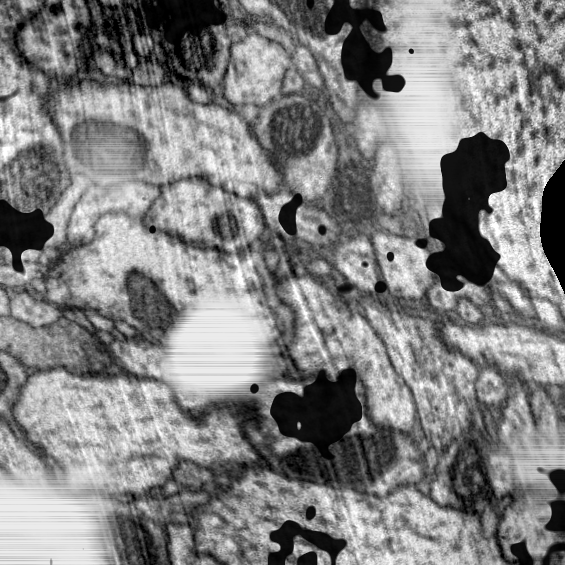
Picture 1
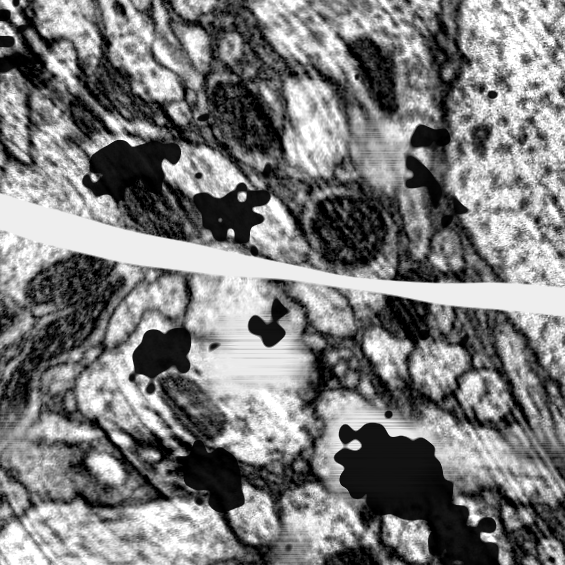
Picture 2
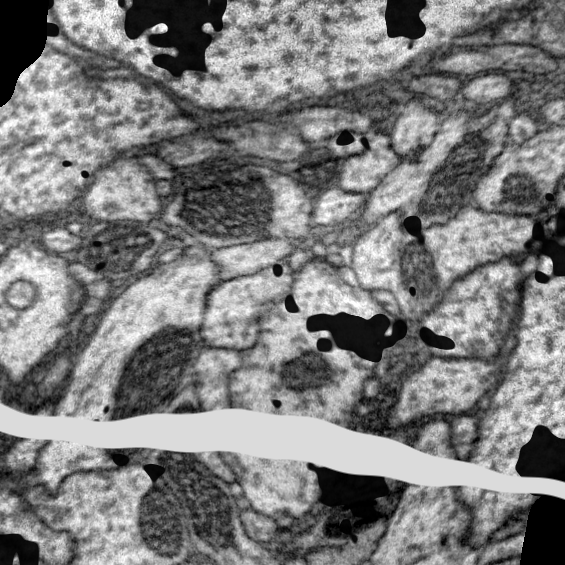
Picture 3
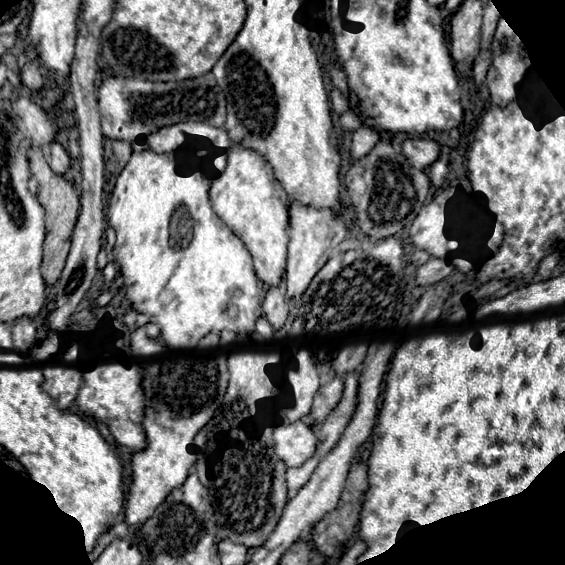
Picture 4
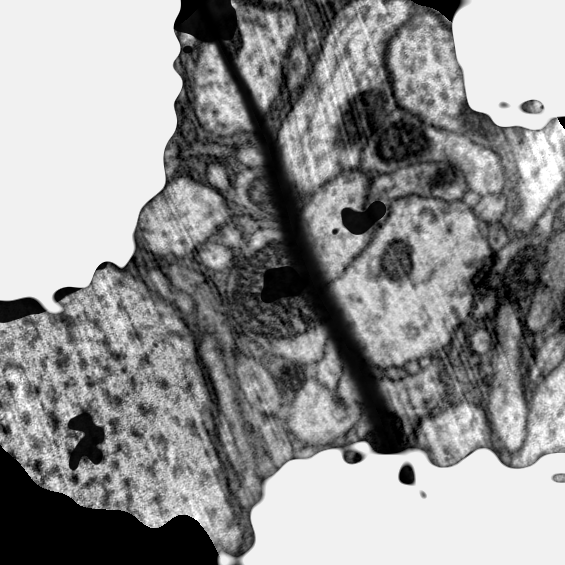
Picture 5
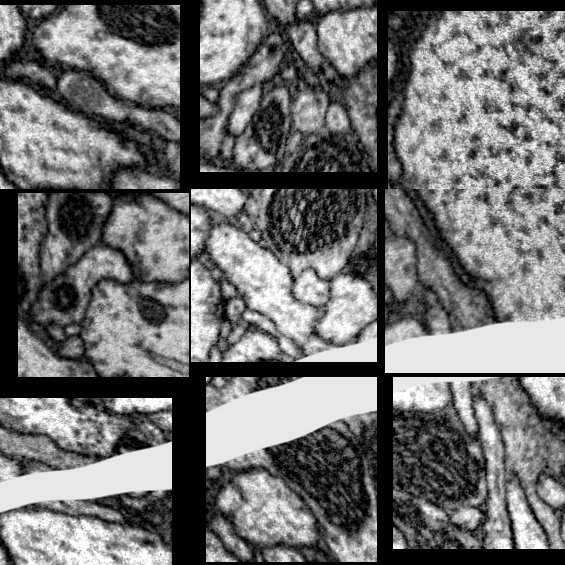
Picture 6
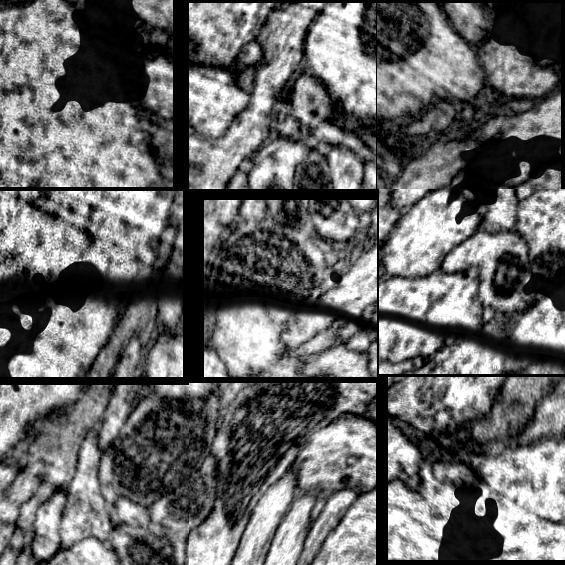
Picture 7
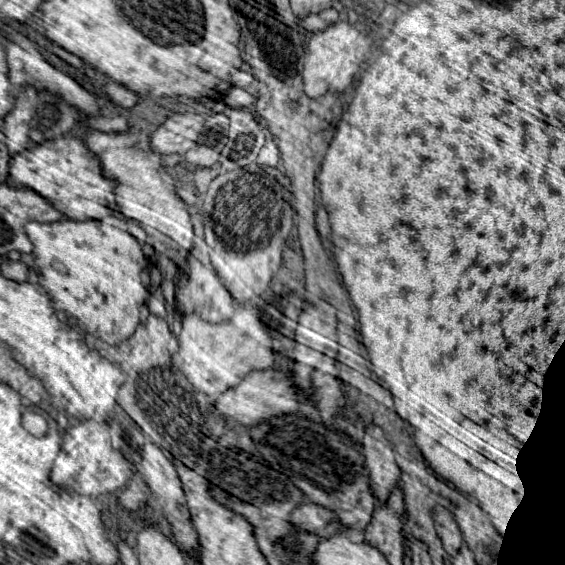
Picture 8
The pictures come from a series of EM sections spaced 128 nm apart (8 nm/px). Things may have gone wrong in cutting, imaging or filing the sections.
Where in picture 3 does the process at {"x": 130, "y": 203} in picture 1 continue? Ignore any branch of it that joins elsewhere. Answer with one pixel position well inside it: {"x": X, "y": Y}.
{"x": 214, "y": 363}

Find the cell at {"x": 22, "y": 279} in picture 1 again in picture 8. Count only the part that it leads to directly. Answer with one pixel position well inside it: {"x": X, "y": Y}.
{"x": 17, "y": 271}

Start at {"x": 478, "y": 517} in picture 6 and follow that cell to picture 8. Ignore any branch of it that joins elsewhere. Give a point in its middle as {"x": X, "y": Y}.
{"x": 311, "y": 518}

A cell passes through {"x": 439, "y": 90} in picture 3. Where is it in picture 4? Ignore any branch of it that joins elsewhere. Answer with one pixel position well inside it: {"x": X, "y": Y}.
{"x": 331, "y": 536}

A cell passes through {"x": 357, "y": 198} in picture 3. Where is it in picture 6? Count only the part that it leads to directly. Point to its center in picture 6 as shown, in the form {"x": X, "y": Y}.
{"x": 309, "y": 290}

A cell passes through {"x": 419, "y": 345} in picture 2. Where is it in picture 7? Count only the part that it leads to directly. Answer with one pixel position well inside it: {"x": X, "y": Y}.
{"x": 240, "y": 335}

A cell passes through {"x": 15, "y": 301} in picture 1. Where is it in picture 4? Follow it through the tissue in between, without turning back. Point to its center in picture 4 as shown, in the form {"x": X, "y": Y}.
{"x": 58, "y": 160}

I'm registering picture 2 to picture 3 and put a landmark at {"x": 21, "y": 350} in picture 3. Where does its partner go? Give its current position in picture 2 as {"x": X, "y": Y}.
{"x": 119, "y": 73}

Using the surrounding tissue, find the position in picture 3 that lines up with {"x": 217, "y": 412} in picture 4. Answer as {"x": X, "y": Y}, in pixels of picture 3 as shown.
{"x": 429, "y": 236}

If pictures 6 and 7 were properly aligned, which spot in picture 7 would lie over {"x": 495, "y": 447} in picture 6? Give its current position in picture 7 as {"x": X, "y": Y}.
{"x": 95, "y": 423}

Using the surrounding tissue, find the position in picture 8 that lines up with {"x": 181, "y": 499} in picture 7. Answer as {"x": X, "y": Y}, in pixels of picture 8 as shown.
{"x": 280, "y": 483}

